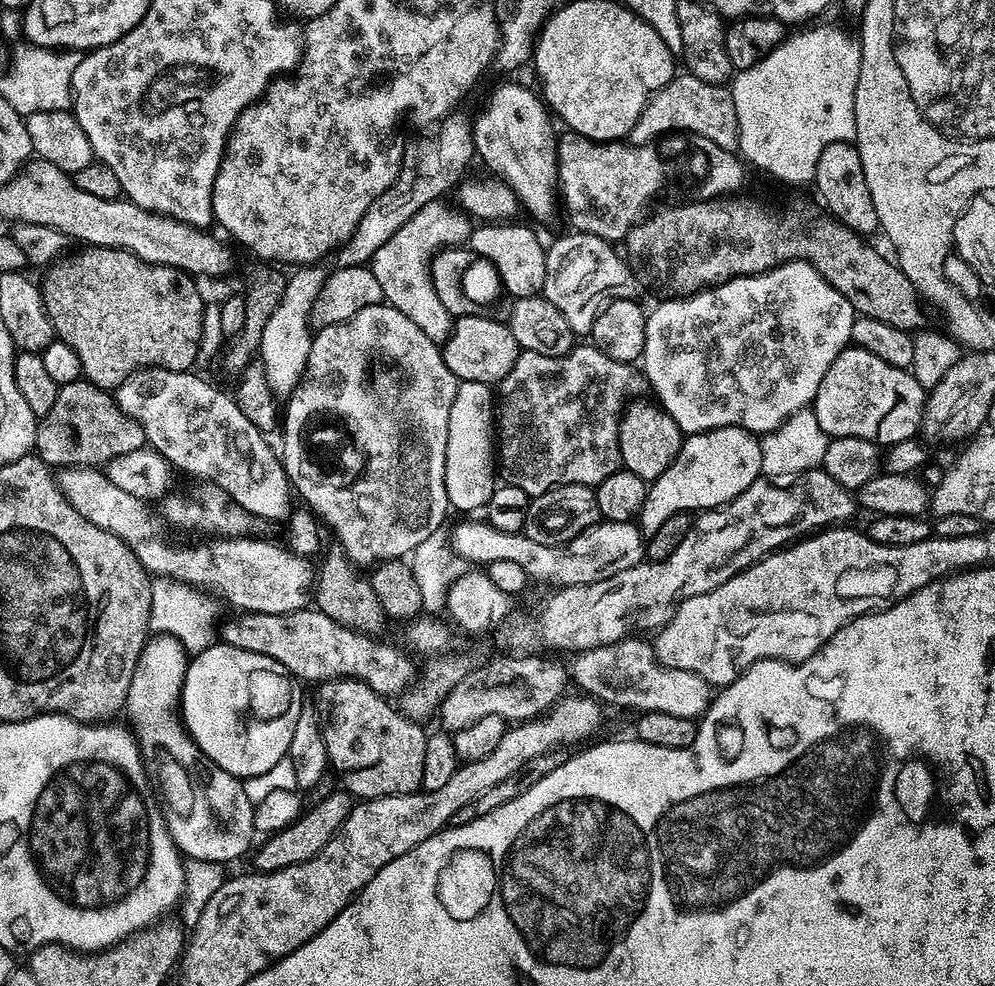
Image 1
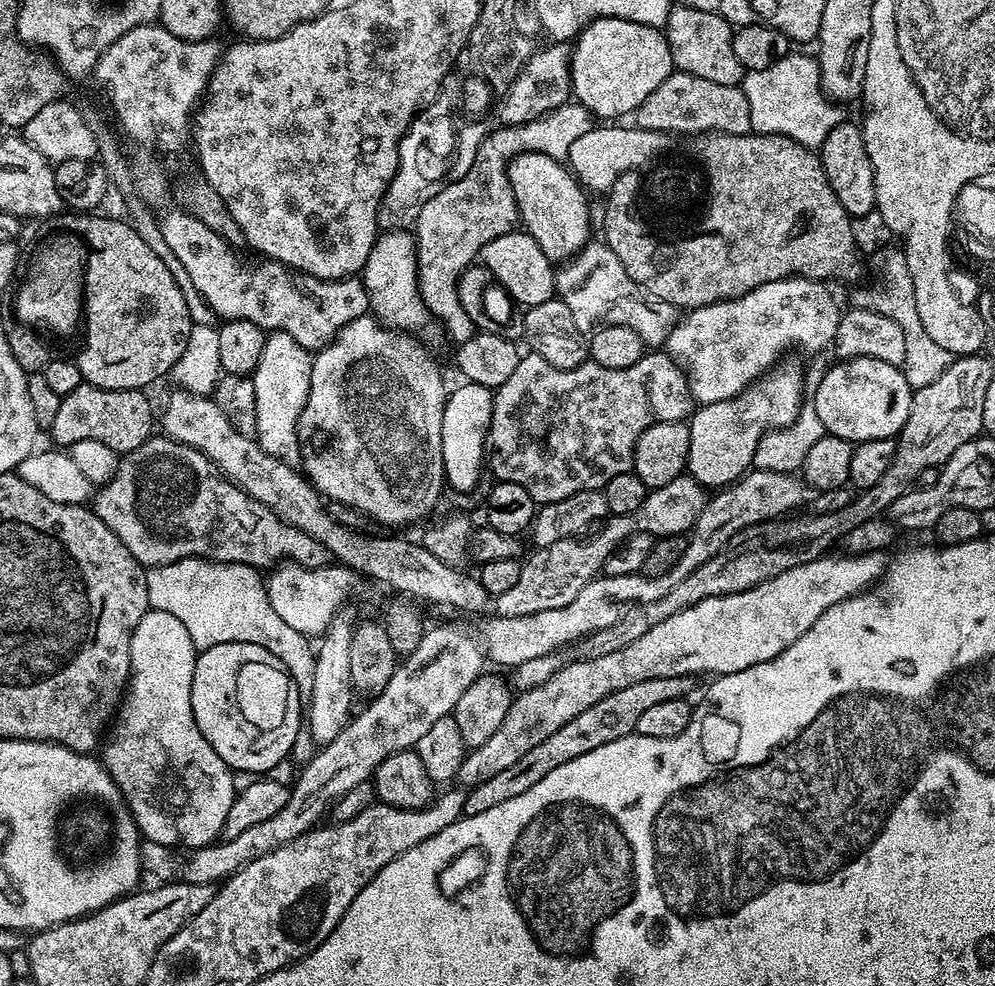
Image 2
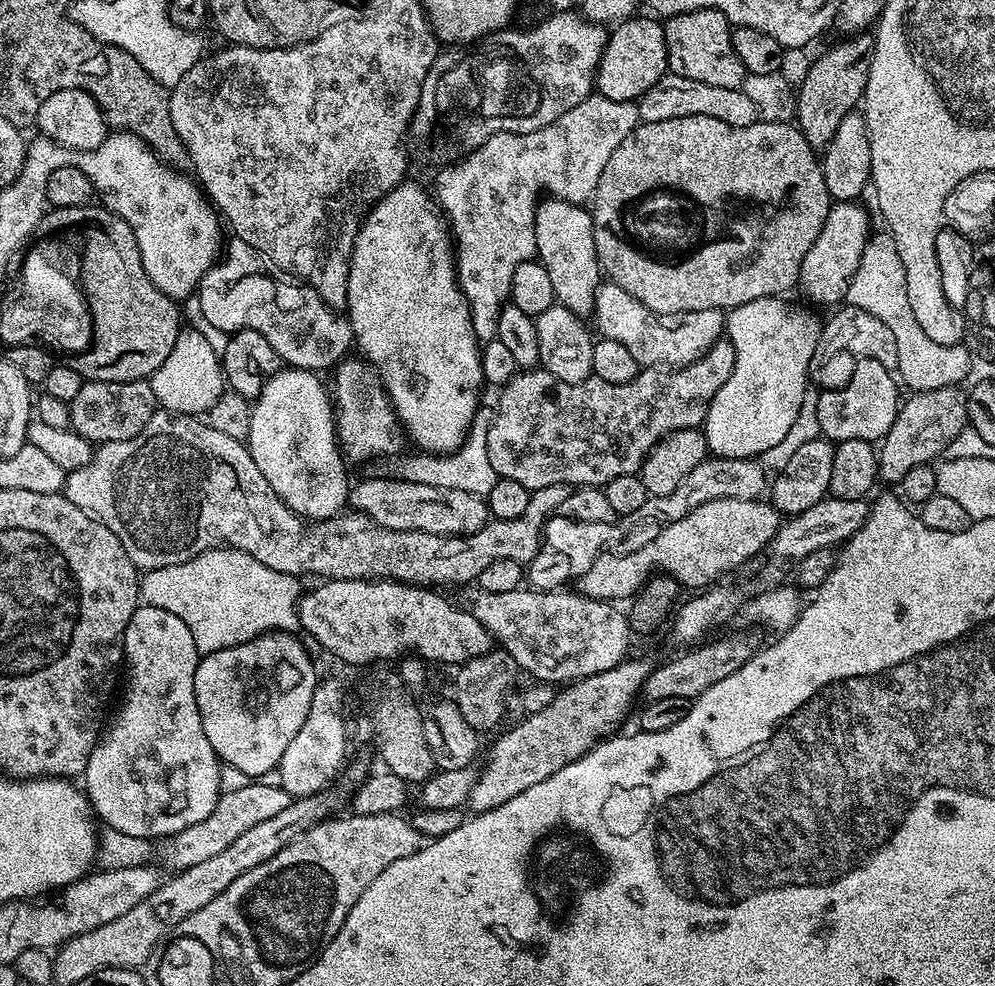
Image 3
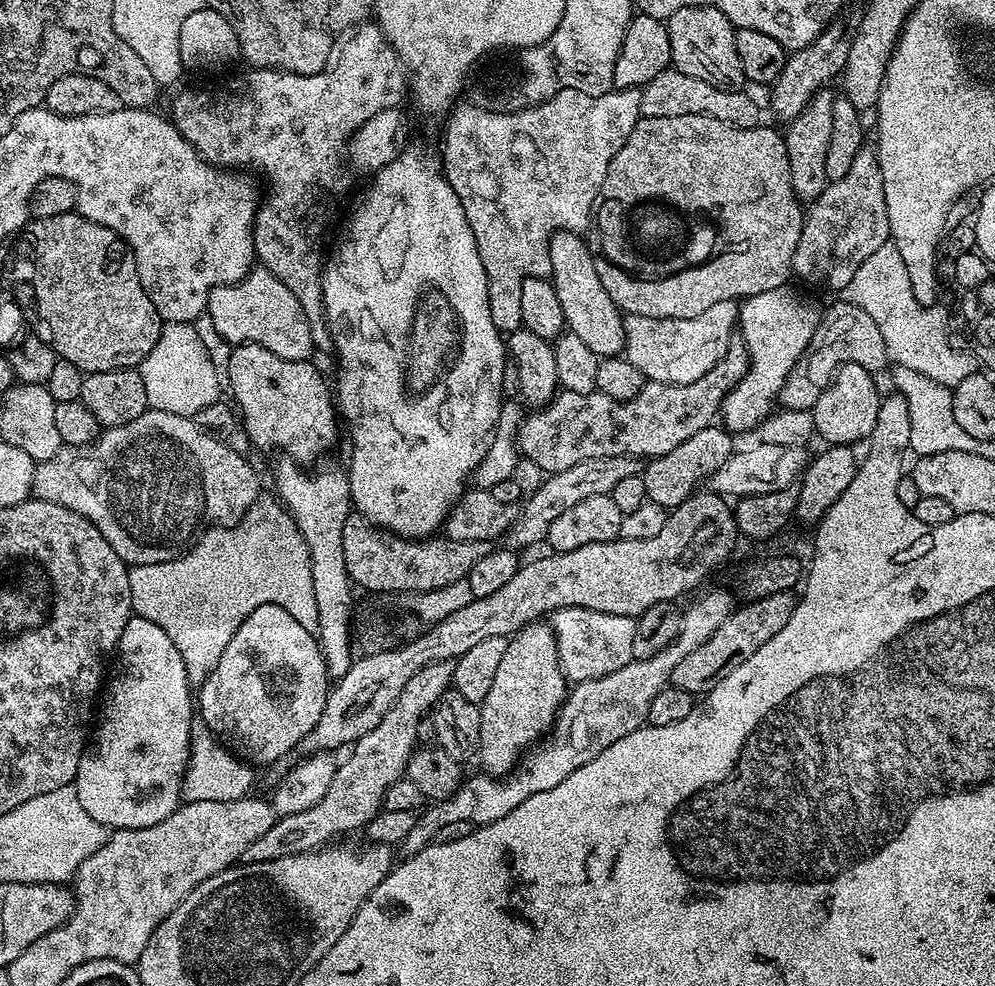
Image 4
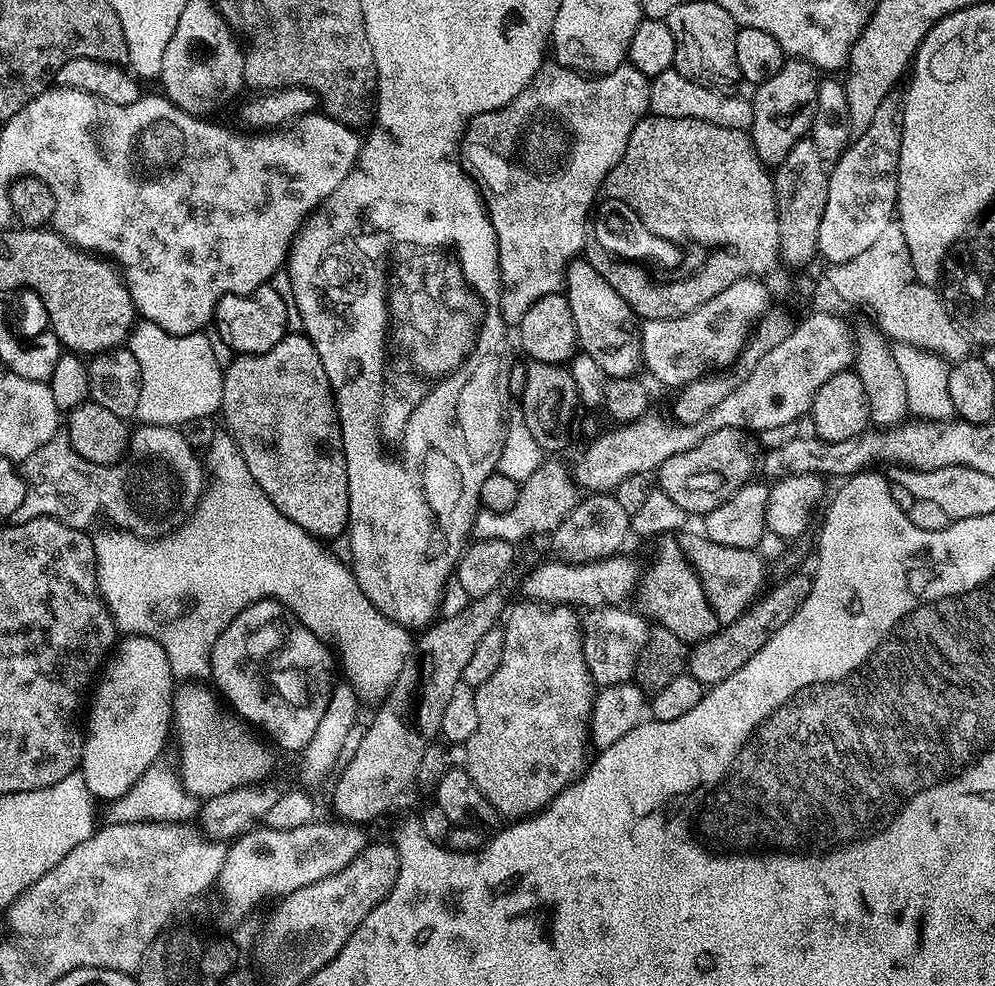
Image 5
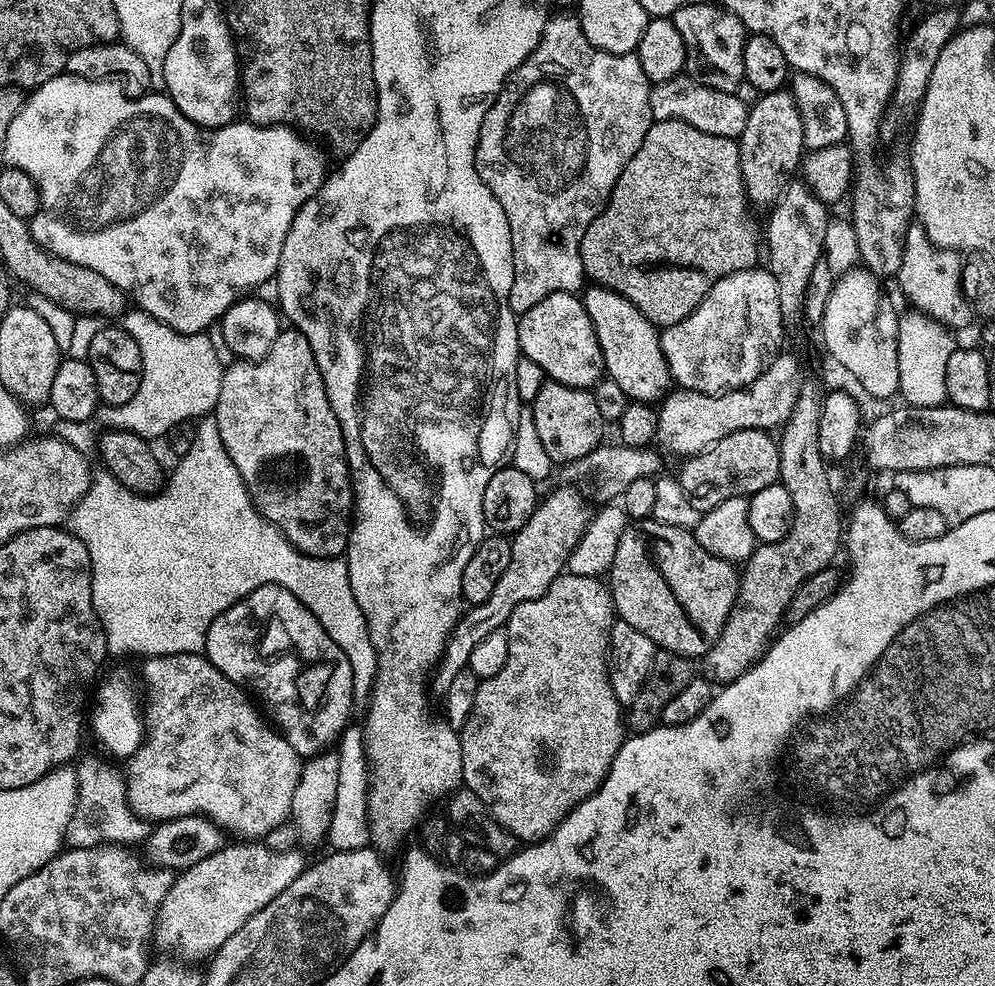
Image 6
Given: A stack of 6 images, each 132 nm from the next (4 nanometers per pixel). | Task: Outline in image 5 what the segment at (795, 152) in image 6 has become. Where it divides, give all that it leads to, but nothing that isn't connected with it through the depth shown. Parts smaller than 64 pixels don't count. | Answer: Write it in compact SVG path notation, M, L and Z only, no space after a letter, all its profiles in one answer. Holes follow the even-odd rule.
M788 58L774 78L766 78L766 82L756 85L756 93L750 97L754 110L750 135L752 145L765 164L775 166L783 162L797 142L811 133L821 79L821 69L809 60Z

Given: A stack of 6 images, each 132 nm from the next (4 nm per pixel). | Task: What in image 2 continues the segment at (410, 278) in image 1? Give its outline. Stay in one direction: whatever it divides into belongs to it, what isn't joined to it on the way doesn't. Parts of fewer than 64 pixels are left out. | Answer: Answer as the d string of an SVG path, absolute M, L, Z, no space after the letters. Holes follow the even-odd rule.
M569 102L560 108L555 108L547 116L540 116L525 124L497 127L497 132L496 129L489 131L488 135L484 137L484 141L477 146L476 157L470 170L466 170L466 174L455 180L453 184L437 188L426 202L426 206L420 208L418 218L414 222L418 286L425 306L438 321L438 324L440 320L445 334L453 340L453 345L459 346L474 333L474 323L466 310L463 309L462 302L459 301L460 276L474 264L474 261L479 257L482 246L486 246L486 242L494 242L494 238L513 231L518 224L516 199L508 177L509 162L523 152L541 152L557 158L567 157L570 146L574 146L574 142L578 142L578 138L582 138L582 134L586 134L593 126L592 113L587 108L583 108L581 104Z

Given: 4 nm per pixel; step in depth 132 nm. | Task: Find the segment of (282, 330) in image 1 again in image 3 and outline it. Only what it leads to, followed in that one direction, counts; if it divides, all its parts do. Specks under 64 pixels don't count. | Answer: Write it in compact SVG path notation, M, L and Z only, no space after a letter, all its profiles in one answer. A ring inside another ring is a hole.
M281 367L264 383L263 390L251 405L252 417L246 439L248 453L254 458L254 466L262 470L262 478L270 482L270 490L282 498L291 512L297 512L309 522L333 519L341 515L349 503L350 481L344 469L346 460L336 438L334 404L329 389L320 378L317 373L308 372L304 368Z

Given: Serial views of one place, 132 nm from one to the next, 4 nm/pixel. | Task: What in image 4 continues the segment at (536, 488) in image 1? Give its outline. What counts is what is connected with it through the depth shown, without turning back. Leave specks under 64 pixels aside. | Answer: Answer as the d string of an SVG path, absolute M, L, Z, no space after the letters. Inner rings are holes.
M736 334L733 335L730 346L726 350L724 357L715 364L710 370L706 370L706 374L702 374L702 378L698 378L689 384L657 384L655 382L645 383L644 388L636 397L630 398L627 401L616 401L614 398L608 397L600 391L593 391L585 394L576 394L567 392L565 390L557 391L556 396L543 408L538 408L529 411L524 419L520 422L520 435L518 437L518 452L521 457L529 456L538 467L544 471L544 474L551 474L553 472L561 472L566 470L566 466L574 466L574 462L582 462L583 460L597 460L598 458L610 458L611 456L635 456L637 458L651 458L654 456L661 456L670 450L674 450L674 446L678 446L682 442L686 442L686 438L690 438L690 434L698 434L698 430L703 428L713 427L712 420L721 415L724 407L724 399L734 390L734 386L738 386L738 382L748 372L748 347L744 341L744 337Z

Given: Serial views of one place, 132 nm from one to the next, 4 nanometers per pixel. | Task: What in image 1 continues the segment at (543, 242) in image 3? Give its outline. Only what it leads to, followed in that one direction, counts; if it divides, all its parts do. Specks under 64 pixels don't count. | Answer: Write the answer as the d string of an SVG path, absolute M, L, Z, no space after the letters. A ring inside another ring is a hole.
M500 84L488 96L484 112L474 116L472 147L478 160L514 190L517 201L536 216L558 212L556 141L553 117L535 91L520 84Z

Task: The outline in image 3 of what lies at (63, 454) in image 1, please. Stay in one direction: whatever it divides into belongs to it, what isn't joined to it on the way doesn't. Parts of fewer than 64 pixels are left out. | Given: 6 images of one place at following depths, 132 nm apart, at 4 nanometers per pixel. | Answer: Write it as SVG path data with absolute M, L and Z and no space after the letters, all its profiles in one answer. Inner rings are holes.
M85 380L82 390L68 405L70 428L82 438L99 446L106 442L122 442L141 434L146 422L158 411L154 390L148 380L134 382L98 382Z

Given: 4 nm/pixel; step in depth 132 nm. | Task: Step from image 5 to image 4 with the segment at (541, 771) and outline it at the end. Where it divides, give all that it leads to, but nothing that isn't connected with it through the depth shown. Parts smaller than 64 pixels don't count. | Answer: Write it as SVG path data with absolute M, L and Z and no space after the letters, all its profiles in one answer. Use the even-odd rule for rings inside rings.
M533 622L519 628L509 639L506 655L494 674L494 682L480 703L480 746L478 760L484 763L483 771L497 778L507 776L518 761L555 725L556 713L564 704L564 698L570 691L569 681L564 678L564 671L558 662L556 634L544 622Z

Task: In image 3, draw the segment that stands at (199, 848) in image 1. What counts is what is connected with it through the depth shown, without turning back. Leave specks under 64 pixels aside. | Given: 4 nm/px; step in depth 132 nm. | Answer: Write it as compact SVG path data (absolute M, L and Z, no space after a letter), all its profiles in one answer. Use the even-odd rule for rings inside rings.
M158 606L137 607L124 635L123 663L126 668L128 664L124 697L112 725L101 731L82 777L83 791L101 825L130 834L134 840L152 842L155 836L177 836L186 826L202 822L214 810L222 795L222 762L216 757L214 746L210 746L206 730L202 730L194 698L194 674L201 659L202 653L194 646L194 634L190 634L190 626L182 618L170 614L170 610L158 610Z

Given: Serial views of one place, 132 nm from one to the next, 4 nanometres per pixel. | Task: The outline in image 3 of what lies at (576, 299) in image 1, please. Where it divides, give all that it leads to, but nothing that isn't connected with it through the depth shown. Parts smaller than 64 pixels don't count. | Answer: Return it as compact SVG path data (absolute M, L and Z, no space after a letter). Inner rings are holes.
M611 282L601 283L596 289L590 320L596 323L603 339L626 346L640 366L667 366L669 369L682 368L698 357L705 356L726 332L726 316L721 309L660 316L654 310L642 306L642 302L630 298L622 286Z

